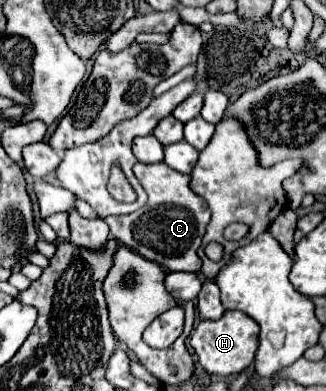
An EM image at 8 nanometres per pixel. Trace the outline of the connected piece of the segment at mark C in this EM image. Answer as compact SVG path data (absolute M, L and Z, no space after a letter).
M136 163L134 175L140 179L140 185L148 193L148 203L136 213L122 217L106 217L104 221L110 227L110 235L126 245L128 249L140 253L142 257L170 269L170 271L200 271L198 247L206 233L206 225L210 221L208 203L190 189L190 175L182 175L170 169L166 163Z

